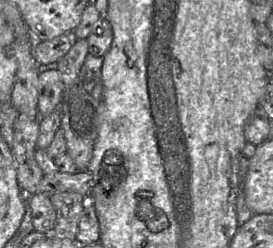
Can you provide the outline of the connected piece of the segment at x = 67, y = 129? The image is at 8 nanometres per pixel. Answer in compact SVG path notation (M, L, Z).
M77 39L66 55L58 61L58 71L63 82L63 95L60 105L61 127L64 130L66 152L73 159L77 170L87 170L92 159L99 128L100 101L94 99L84 88L80 77L80 71L88 53L87 39Z

